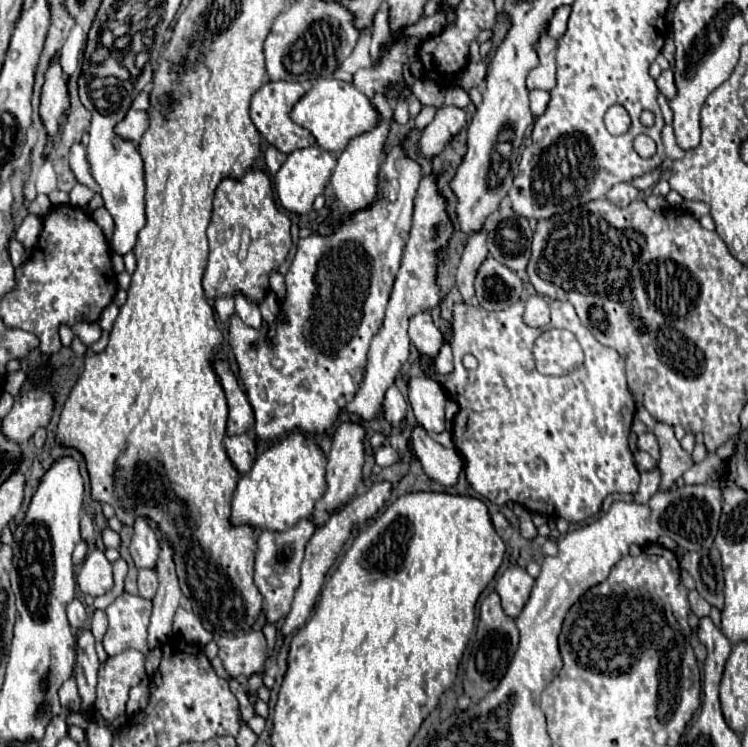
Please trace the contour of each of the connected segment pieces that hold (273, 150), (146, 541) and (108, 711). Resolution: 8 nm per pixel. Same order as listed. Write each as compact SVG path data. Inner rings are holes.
M269 147L269 149L267 149L267 153L265 153L265 163L267 163L271 175L275 175L275 173L281 169L285 157L287 157L287 155L285 155L283 151L279 151L277 147Z
M137 517L133 523L133 537L131 537L131 557L137 565L137 569L141 567L155 567L157 563L157 555L159 555L159 541L155 531L149 527L147 519Z
M127 649L101 663L93 715L103 717L105 721L113 721L123 715L129 689L139 685L143 675L145 655L135 649Z

